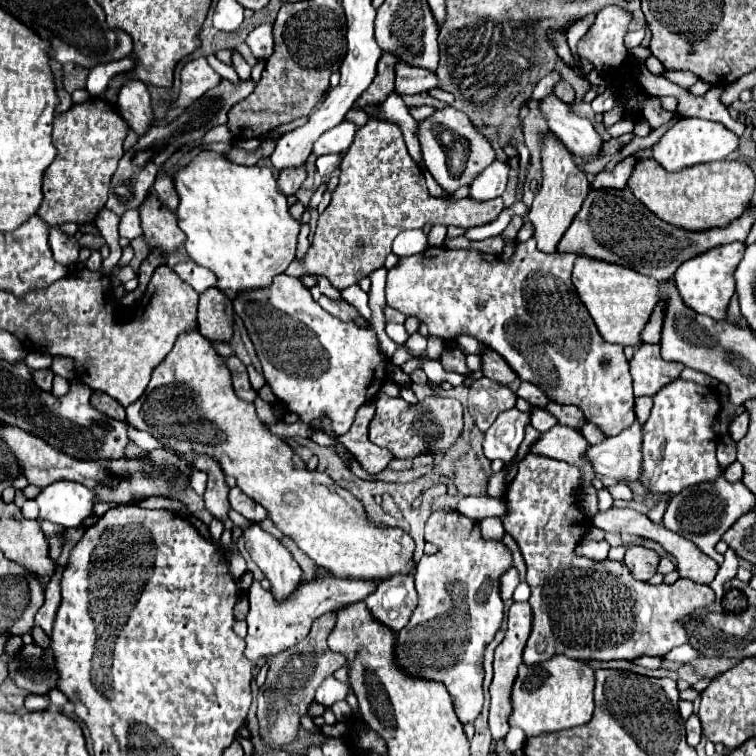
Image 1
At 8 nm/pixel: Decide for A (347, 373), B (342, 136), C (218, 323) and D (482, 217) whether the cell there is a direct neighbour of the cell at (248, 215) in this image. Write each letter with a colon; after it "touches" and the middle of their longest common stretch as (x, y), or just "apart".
A: touches (260, 288)
B: apart
C: touches (223, 292)
D: touches (288, 264)

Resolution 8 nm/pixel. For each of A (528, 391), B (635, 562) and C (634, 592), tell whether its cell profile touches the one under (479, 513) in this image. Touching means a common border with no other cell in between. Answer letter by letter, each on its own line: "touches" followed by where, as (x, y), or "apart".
A: apart
B: apart
C: touches (504, 505)

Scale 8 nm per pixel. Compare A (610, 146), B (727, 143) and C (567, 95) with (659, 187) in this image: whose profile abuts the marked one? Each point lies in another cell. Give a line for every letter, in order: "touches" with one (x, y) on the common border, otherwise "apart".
A: apart
B: touches (688, 166)
C: apart

